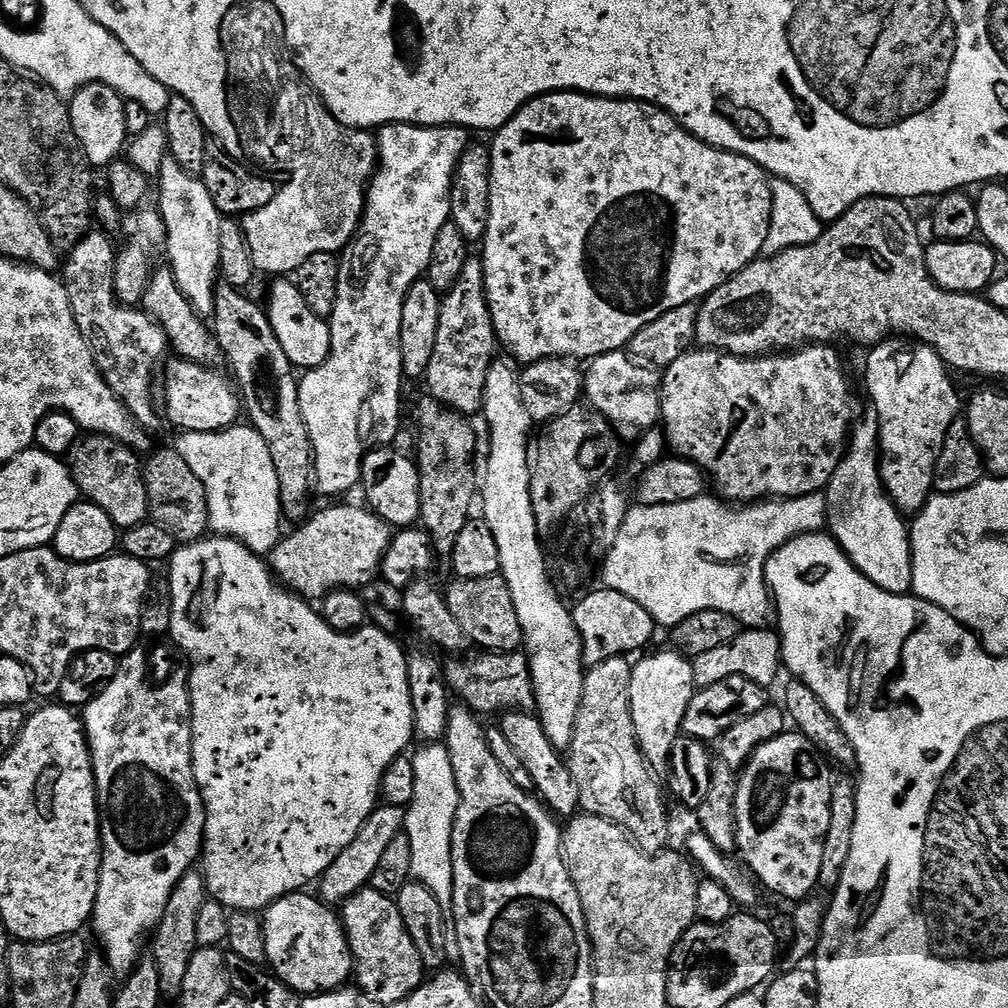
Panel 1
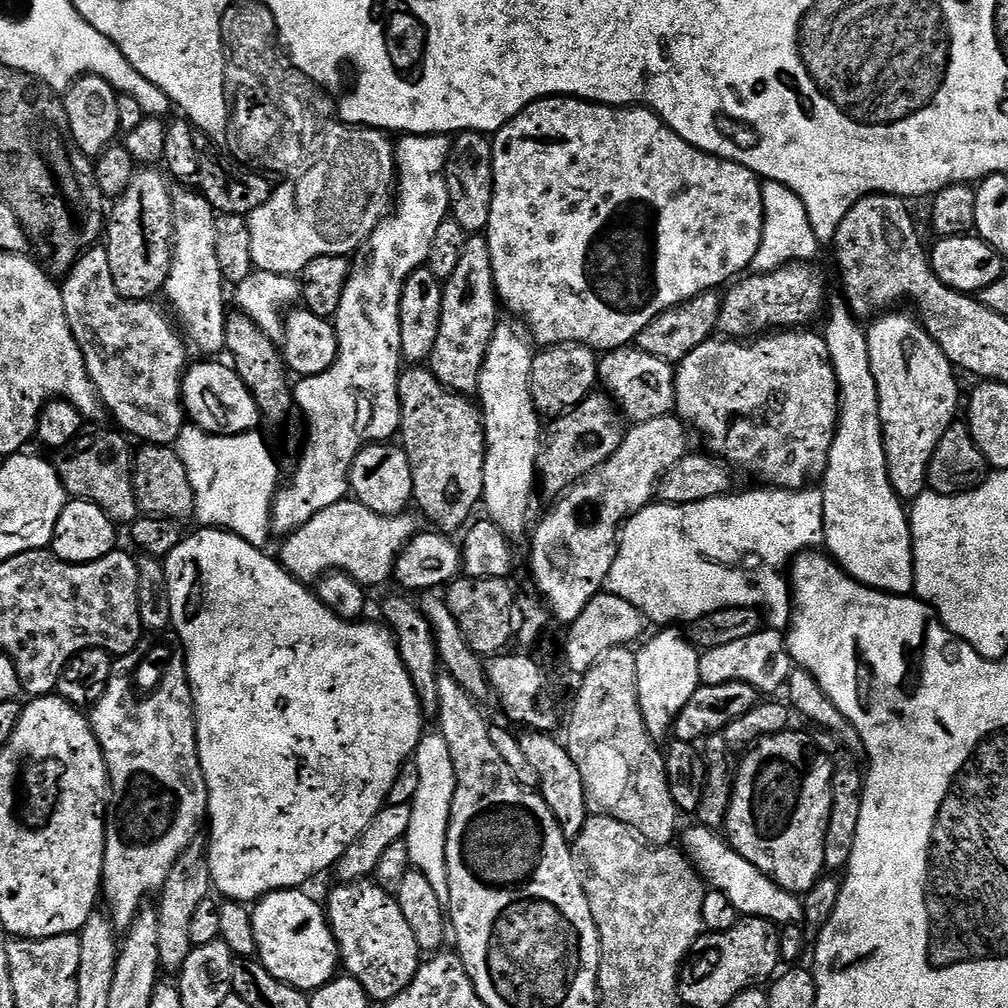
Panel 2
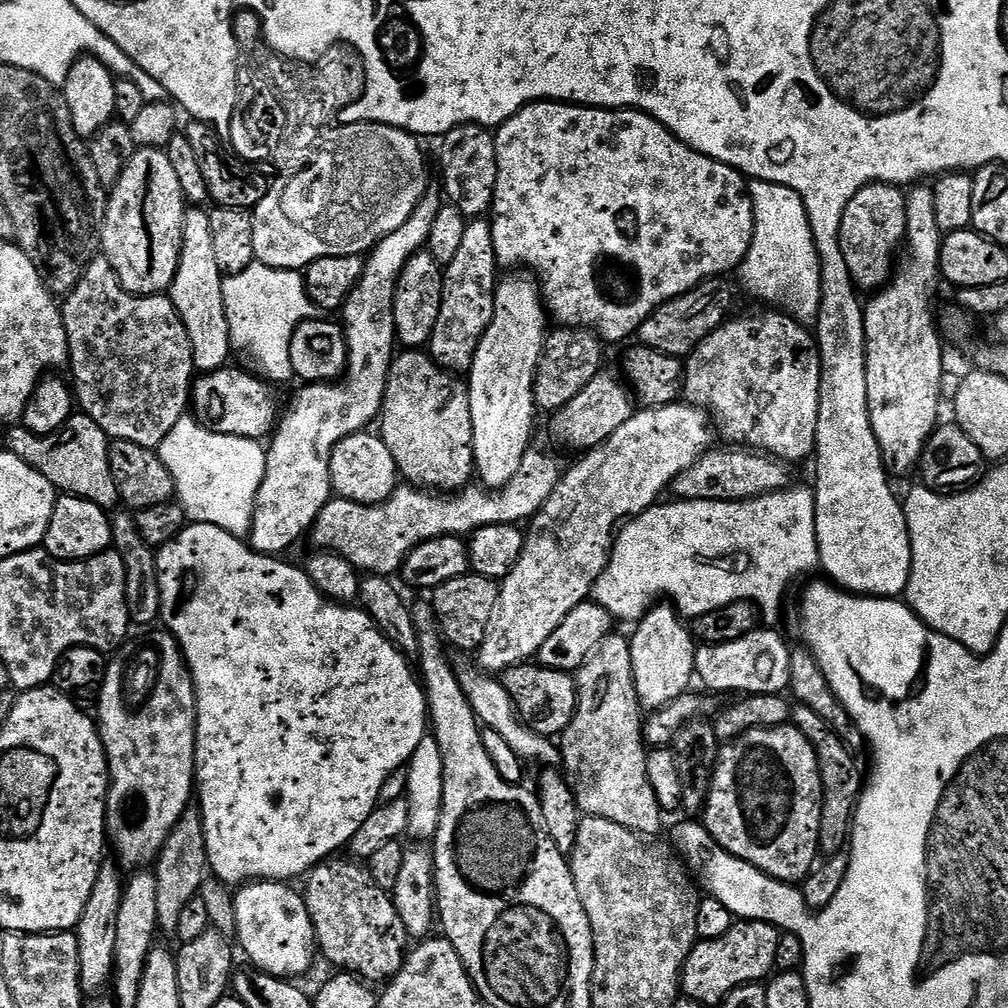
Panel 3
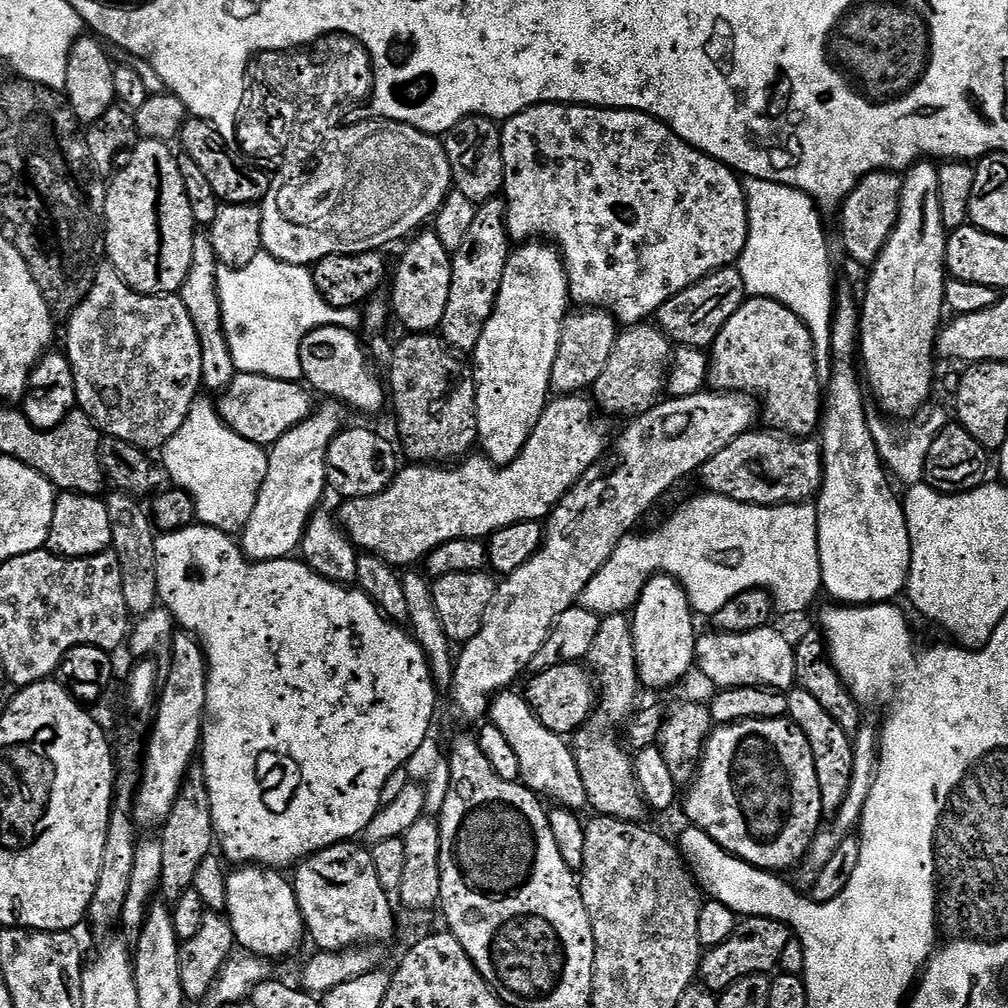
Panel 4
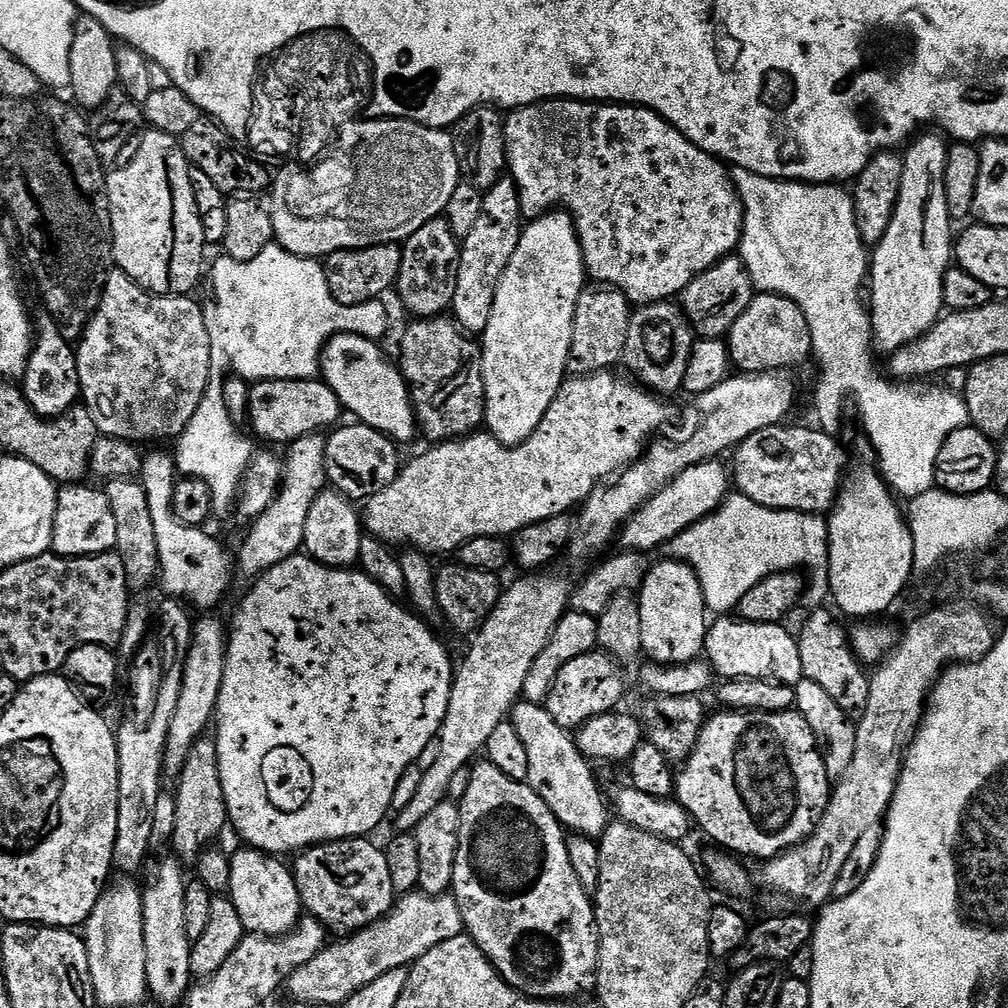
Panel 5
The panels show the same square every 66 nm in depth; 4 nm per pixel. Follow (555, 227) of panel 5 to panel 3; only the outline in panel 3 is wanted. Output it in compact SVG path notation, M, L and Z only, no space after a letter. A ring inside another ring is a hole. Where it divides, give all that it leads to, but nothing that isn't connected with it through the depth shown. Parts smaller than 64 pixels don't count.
M509 276L509 280L501 279L496 285L494 318L466 376L474 418L476 471L492 490L503 490L512 483L520 473L524 455L533 447L532 427L538 415L535 378L550 332L550 316L537 281Z

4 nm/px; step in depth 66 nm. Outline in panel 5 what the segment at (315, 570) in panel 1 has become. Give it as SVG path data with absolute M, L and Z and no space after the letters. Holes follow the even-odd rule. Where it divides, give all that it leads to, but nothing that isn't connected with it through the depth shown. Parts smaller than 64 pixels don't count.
M603 370L592 375L568 378L560 392L558 388L553 395L551 404L530 438L520 444L499 444L487 431L480 430L428 446L421 456L414 457L405 468L403 465L397 471L391 484L363 501L362 524L367 535L376 536L389 546L408 544L404 546L433 554L455 551L467 540L479 536L508 538L518 529L567 513L571 504L579 505L601 482L607 481L629 464L635 464L646 445L668 420L668 408L660 401L663 399L627 379L619 380L611 374L611 371Z

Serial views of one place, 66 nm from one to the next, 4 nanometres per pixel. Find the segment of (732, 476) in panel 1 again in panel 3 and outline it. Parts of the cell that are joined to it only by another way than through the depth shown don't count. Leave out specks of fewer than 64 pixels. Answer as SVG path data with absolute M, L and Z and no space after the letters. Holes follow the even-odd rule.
M772 310L765 316L748 316L745 320L729 319L723 326L716 328L701 344L692 351L692 355L687 357L686 369L684 372L684 391L687 403L695 404L697 408L707 410L713 417L718 418L718 436L721 441L732 446L744 446L766 452L770 456L777 456L779 460L795 462L804 460L813 455L816 450L816 431L818 430L820 414L820 350L816 342L815 335L808 332L801 321L785 314L780 310Z

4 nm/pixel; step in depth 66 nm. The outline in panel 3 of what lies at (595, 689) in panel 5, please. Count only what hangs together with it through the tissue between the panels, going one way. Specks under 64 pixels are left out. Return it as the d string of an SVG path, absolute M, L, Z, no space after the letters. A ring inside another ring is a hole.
M525 662L503 672L502 683L520 719L540 736L559 737L572 725L580 695L576 693L575 679L569 673L546 668L536 662Z

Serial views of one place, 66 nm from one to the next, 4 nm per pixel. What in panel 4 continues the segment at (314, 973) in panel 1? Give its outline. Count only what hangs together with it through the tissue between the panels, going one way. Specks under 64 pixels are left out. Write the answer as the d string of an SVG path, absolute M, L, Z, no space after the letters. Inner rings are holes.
M240 866L235 871L227 877L226 919L232 925L237 945L254 956L273 958L290 955L299 946L300 939L306 936L293 881L289 877L287 880L280 873L283 871L272 866Z

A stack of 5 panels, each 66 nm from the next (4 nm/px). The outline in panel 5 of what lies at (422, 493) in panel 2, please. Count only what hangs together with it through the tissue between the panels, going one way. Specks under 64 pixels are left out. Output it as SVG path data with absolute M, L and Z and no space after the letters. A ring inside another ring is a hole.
M443 315L433 316L431 318L416 318L411 321L412 325L404 332L404 337L400 340L400 364L398 363L398 371L404 380L405 387L408 388L408 398L412 404L414 420L418 425L419 431L423 434L428 442L443 442L453 438L469 435L473 430L479 429L482 424L482 400L478 395L478 380L474 375L474 364L468 361L468 344L464 341L465 333L451 319L445 318Z

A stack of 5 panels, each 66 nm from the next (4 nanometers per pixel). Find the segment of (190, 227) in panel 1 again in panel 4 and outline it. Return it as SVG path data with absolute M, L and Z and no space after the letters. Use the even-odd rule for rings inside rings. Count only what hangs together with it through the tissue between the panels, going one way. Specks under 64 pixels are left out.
M198 236L192 251L192 268L188 271L186 282L183 284L180 295L186 308L194 320L198 330L199 344L202 346L202 374L203 385L214 392L226 388L236 373L233 356L229 354L228 341L224 337L224 327L221 325L221 306L216 292L216 273L218 261L213 241L204 236Z

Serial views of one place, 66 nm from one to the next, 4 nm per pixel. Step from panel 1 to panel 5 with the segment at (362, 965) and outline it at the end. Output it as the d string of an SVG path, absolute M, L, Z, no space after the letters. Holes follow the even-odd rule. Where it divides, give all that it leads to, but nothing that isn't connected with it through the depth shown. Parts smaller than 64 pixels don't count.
M353 838L350 840L330 840L327 844L313 844L311 848L303 849L290 864L292 881L300 895L303 911L313 920L319 920L329 933L351 934L373 924L381 916L392 909L394 889L389 861L371 844L368 838Z

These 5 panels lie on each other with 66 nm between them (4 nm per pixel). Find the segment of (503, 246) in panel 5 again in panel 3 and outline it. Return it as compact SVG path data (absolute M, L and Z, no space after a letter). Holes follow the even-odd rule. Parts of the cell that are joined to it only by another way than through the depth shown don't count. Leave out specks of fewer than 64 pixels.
M484 218L469 219L454 262L444 268L442 310L430 341L432 358L453 374L467 373L472 367L474 354L478 354L478 346L494 318L496 285L501 272L491 223Z

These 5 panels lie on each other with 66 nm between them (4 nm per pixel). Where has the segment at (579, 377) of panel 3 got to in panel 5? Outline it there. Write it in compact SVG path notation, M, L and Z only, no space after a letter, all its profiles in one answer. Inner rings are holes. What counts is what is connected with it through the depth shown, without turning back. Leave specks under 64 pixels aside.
M590 286L580 292L575 302L575 314L572 318L570 359L567 361L571 375L592 375L612 368L621 361L625 348L626 330L629 328L631 305L623 293Z

